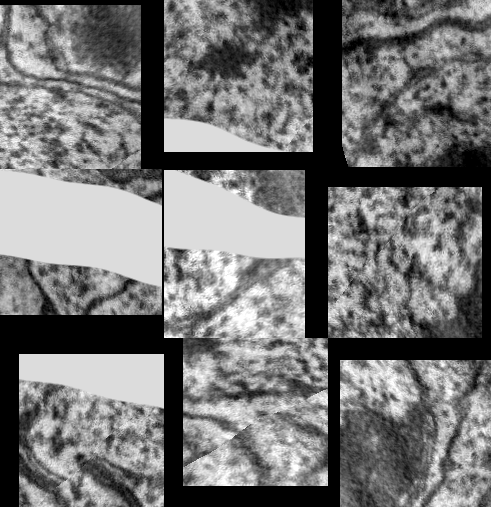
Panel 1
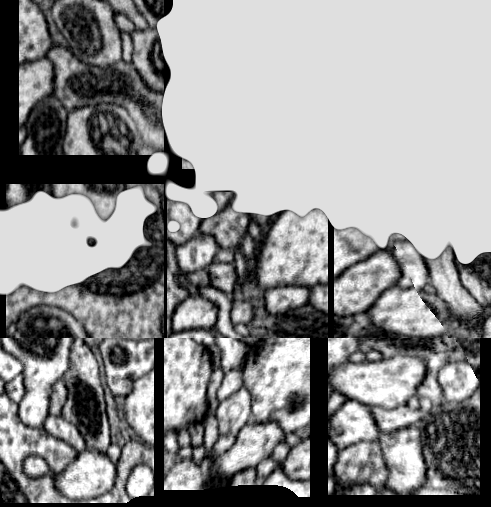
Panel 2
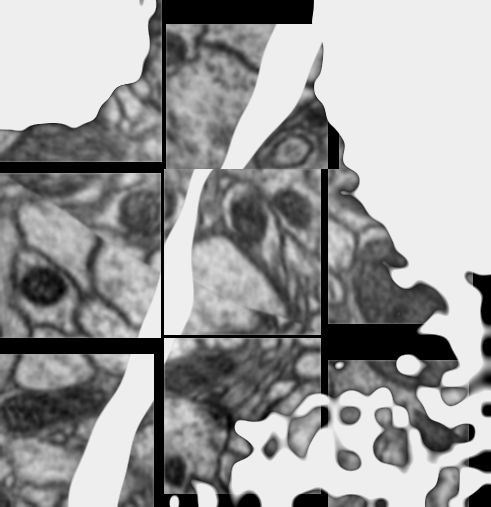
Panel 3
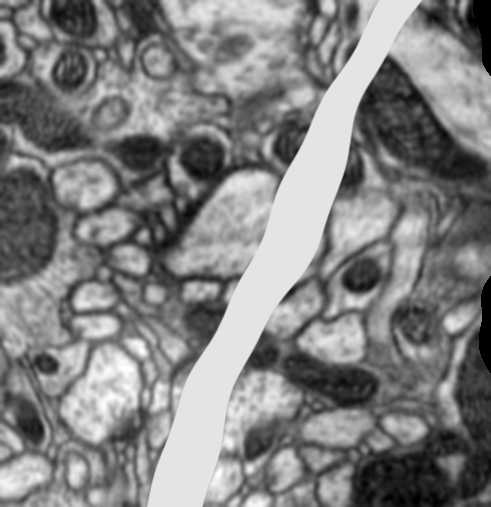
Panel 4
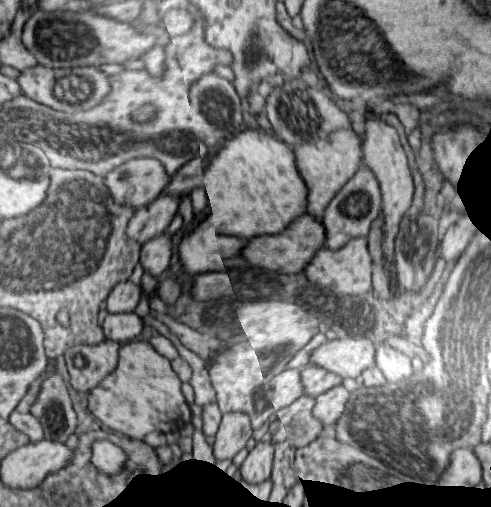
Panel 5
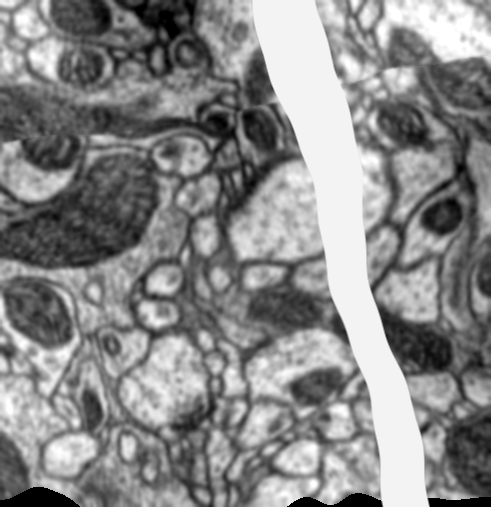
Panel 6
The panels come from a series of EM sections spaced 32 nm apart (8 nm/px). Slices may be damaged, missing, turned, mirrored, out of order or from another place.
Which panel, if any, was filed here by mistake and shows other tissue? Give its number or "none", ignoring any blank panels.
1

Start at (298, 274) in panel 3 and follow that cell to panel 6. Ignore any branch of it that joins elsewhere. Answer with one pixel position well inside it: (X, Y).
(230, 156)

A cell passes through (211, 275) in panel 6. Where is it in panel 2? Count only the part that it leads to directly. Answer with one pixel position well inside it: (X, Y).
(242, 313)

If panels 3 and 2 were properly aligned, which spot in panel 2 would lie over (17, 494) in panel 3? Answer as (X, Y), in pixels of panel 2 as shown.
(415, 418)

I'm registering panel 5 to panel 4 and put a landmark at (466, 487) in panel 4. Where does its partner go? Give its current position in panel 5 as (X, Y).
(452, 429)

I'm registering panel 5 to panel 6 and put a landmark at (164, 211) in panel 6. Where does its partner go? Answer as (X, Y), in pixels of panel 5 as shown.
(119, 239)

